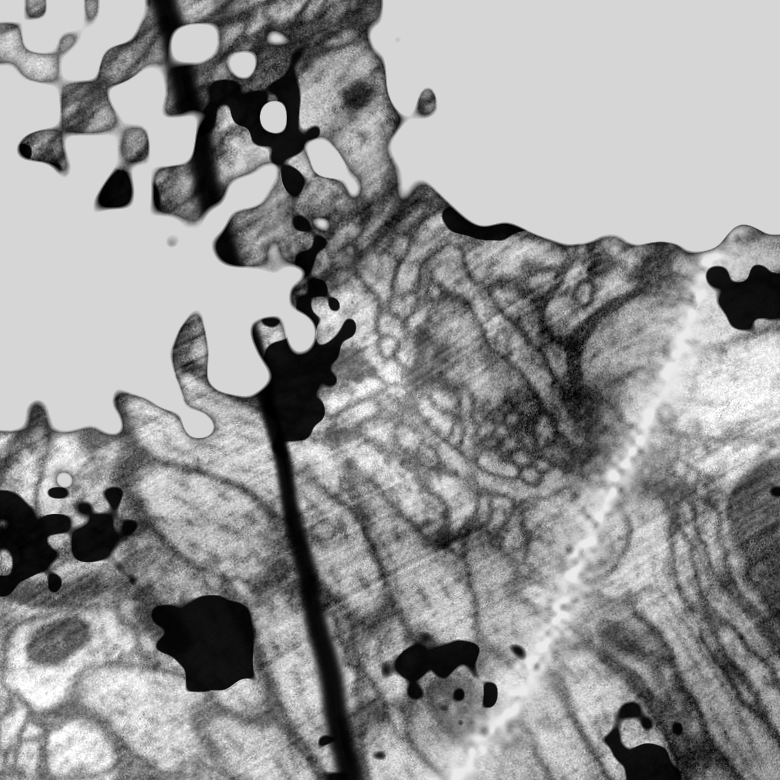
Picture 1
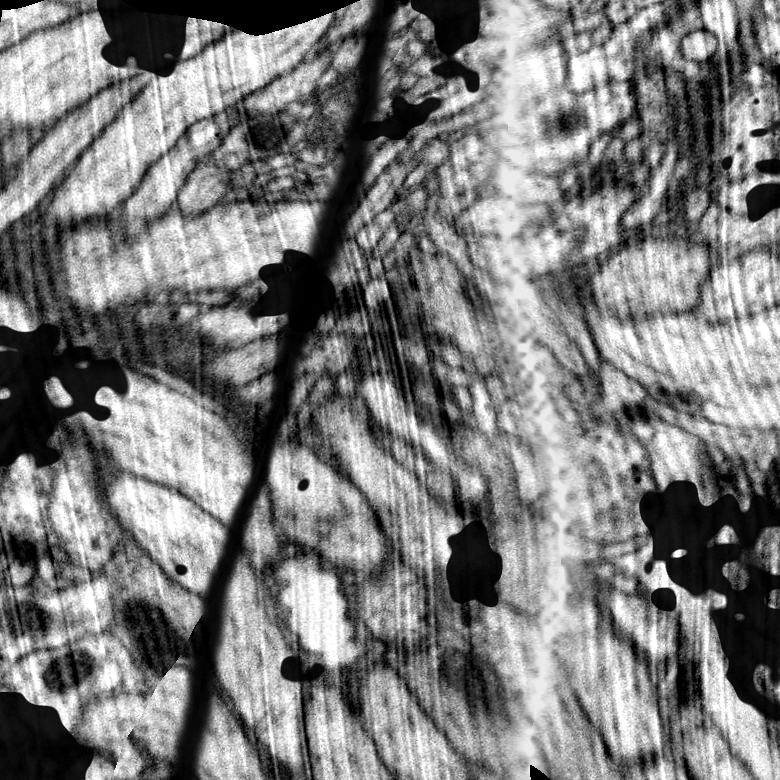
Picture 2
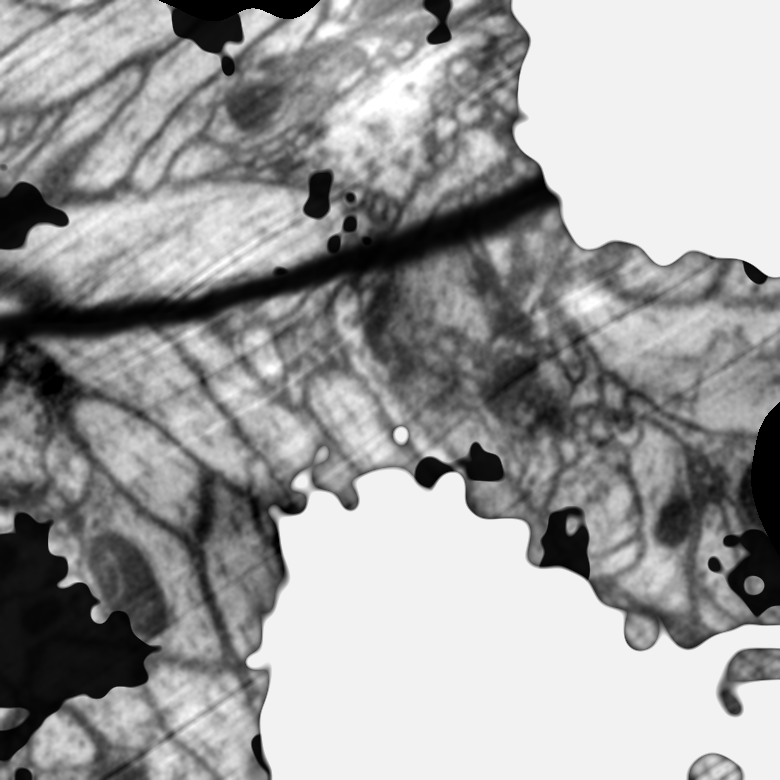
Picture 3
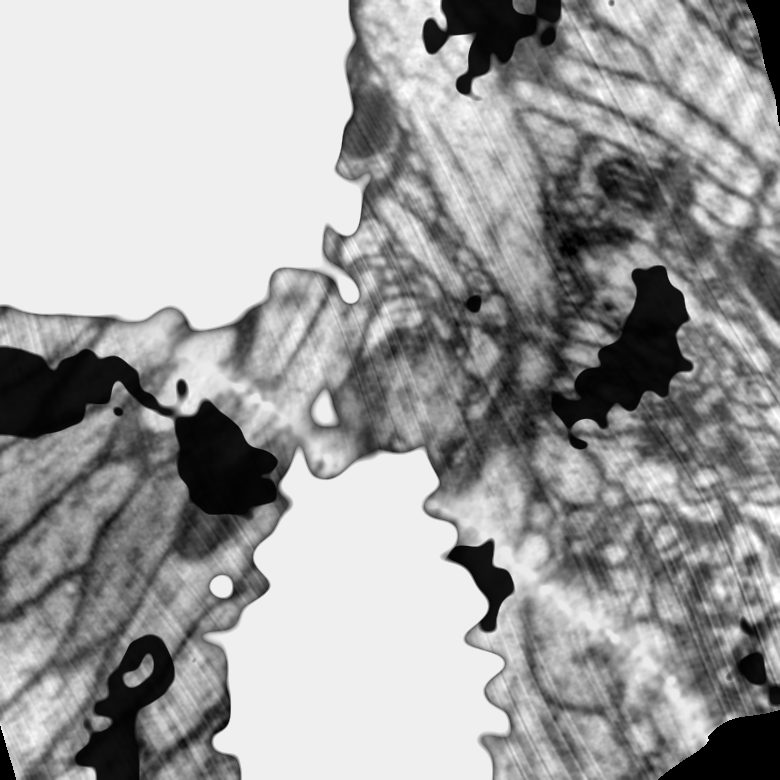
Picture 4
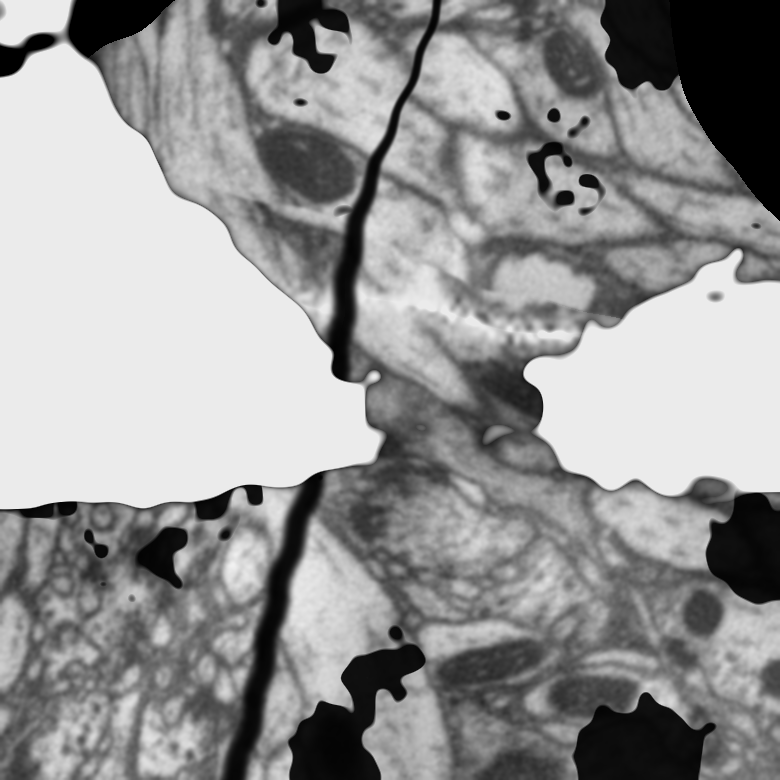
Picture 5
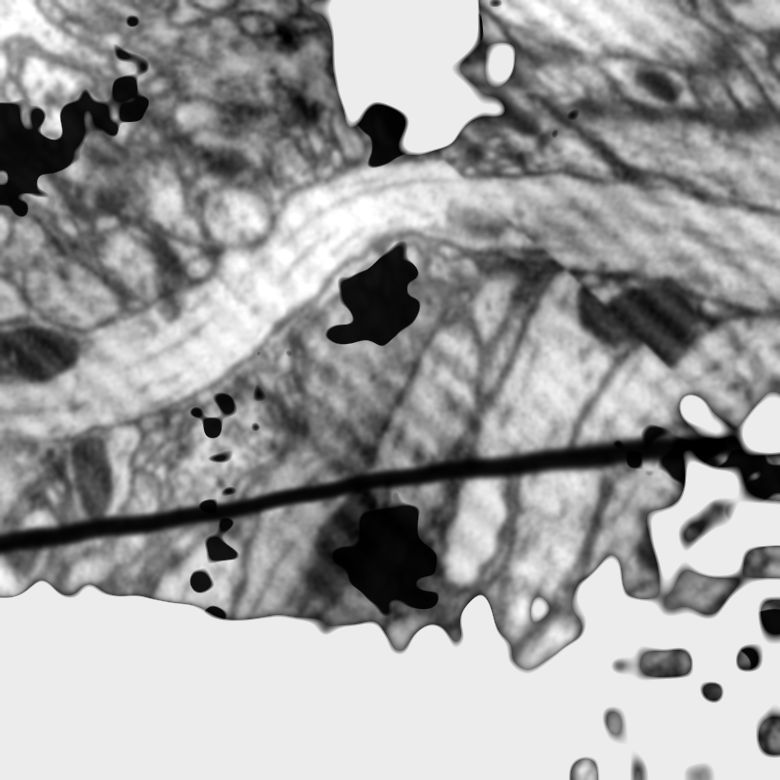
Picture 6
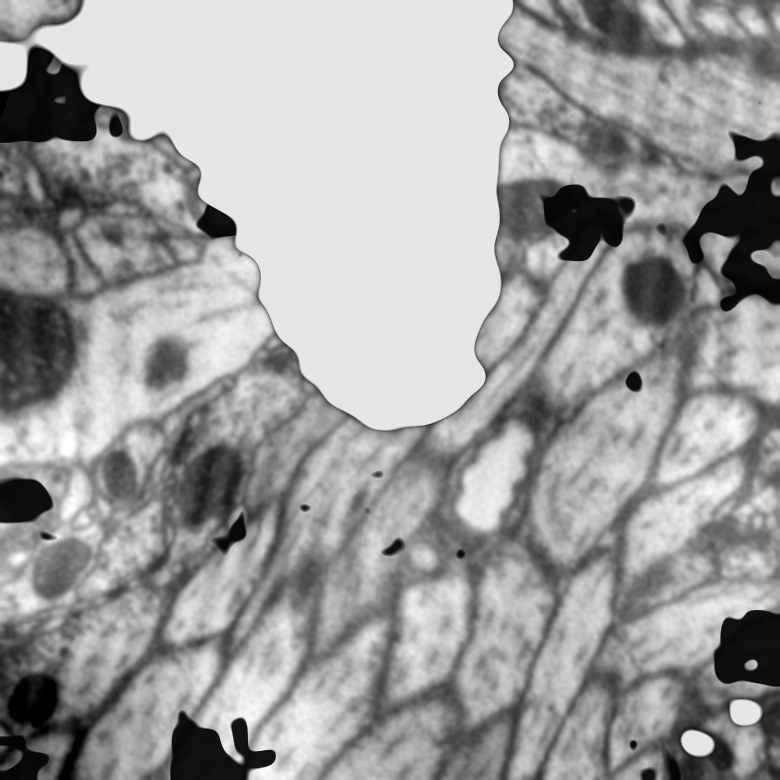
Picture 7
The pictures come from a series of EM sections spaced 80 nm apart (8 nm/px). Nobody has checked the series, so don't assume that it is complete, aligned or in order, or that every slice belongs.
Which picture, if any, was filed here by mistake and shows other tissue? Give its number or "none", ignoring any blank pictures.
none

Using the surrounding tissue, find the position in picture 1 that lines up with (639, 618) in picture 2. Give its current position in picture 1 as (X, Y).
(628, 639)

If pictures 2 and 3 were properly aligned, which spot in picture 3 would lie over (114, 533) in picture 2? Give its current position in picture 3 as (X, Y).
(95, 474)

